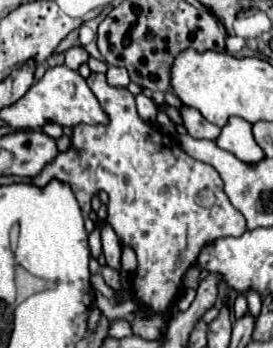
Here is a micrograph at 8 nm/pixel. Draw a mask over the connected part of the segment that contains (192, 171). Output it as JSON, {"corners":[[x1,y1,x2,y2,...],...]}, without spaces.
{"corners":[[91,74,87,78,87,84,91,86,93,94,97,96,101,106,109,114,111,122,107,126,105,124,97,124,97,126,79,124,77,128,73,128,71,148,67,152,61,152,53,160,53,164,49,164,45,172,41,172,41,176,31,180,31,184,35,184,37,188,45,188,51,180,59,180,59,182,67,182,73,194,77,192,77,184,97,184,99,190,105,190,109,194,107,220,111,228,119,234,121,242,135,250,137,260,139,260,139,266,133,276,135,304,139,308,145,306,147,310,157,312,157,314,171,312,179,296,183,276,189,270,189,266,195,264,201,250,219,238,241,236,247,230,245,218,241,216,241,212,233,208,233,204,225,196,223,180,219,172,213,166,199,162,191,158,189,154,185,154,181,146,169,134,163,134,153,124,143,122,137,114,135,96,127,88,111,86,105,74]]}

